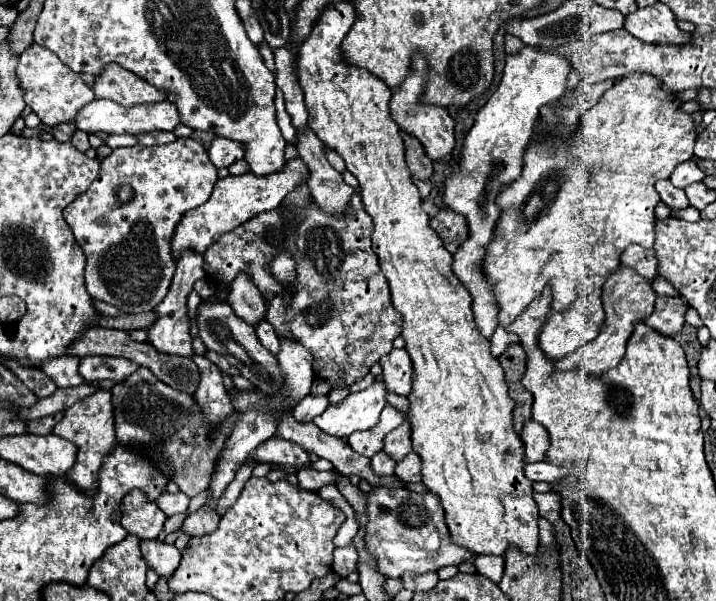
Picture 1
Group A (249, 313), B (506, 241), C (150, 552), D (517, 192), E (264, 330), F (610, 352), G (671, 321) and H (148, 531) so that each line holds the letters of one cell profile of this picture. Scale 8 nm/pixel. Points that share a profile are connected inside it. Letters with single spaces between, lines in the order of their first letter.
A
B D
C
E
F
G
H

